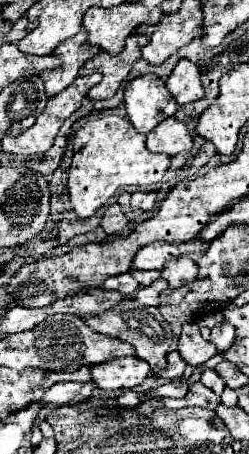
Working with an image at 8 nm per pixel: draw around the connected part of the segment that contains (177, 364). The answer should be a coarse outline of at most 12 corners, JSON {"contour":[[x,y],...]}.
{"contour":[[178,351],[168,355],[168,369],[162,371],[162,381],[180,377],[186,369]]}

